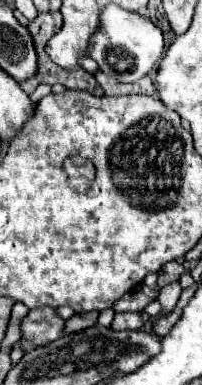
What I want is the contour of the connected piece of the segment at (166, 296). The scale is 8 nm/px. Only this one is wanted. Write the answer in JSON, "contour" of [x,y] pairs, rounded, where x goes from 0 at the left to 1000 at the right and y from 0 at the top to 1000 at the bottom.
{"contour":[[[881,730],[847,735],[792,753],[777,779],[797,790],[807,810],[832,813],[866,800],[896,758],[901,748]]]}

